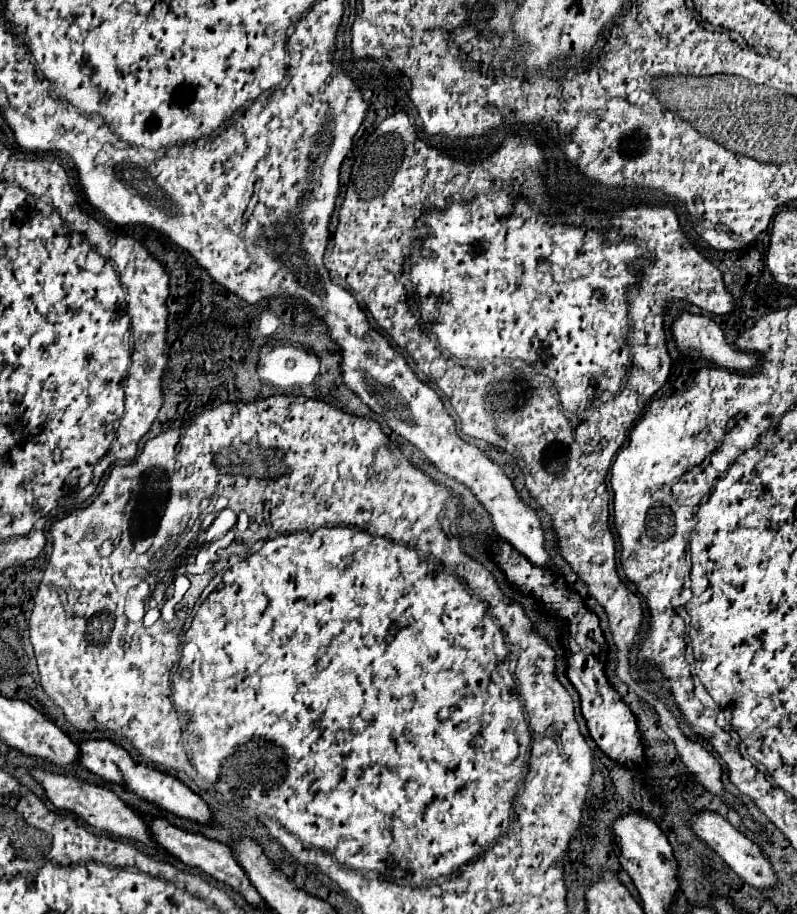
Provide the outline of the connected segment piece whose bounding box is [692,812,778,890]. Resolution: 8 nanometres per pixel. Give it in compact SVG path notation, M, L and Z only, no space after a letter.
M702 812L694 818L692 822L692 830L694 834L704 840L714 852L718 852L722 856L722 860L750 886L760 888L760 890L772 890L778 886L778 876L774 872L772 862L768 860L768 856L764 854L762 846L754 840L750 840L748 836L744 836L740 830L736 830L728 820L724 820L722 816L714 814L714 812Z

